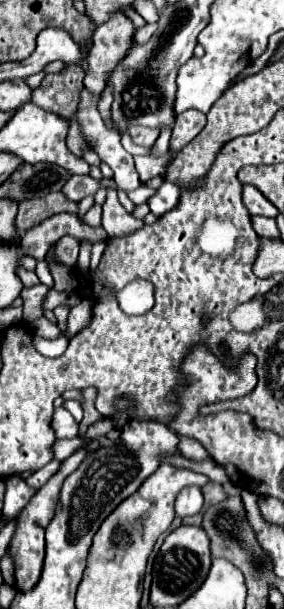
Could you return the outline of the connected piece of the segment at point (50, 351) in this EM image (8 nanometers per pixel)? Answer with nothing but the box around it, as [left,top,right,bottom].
[33,336,69,358]

